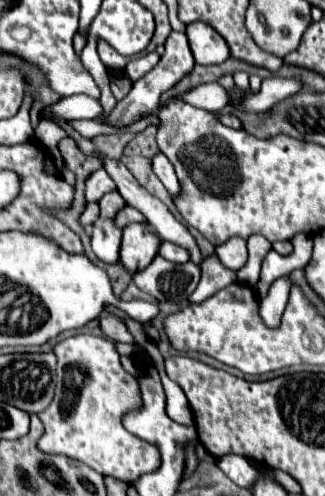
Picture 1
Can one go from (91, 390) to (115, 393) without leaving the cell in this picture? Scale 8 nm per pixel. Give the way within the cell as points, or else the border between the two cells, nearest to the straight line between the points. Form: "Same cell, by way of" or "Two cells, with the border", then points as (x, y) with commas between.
Same cell, by way of (103, 395)

